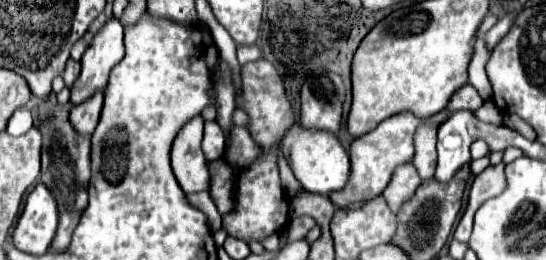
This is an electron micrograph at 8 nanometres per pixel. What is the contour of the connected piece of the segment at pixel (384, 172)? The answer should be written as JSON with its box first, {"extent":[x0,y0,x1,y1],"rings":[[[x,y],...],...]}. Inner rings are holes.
{"extent":[329,111,449,209],"rings":[[[441,111],[441,113],[433,115],[431,119],[417,119],[411,113],[399,113],[399,115],[393,115],[393,117],[385,119],[385,121],[381,121],[371,133],[365,133],[365,135],[353,139],[353,143],[349,147],[349,157],[351,157],[349,181],[347,181],[347,185],[341,191],[329,193],[331,203],[337,209],[343,209],[349,203],[369,201],[369,199],[377,197],[385,189],[385,185],[389,183],[389,179],[393,175],[393,169],[397,165],[413,159],[413,133],[415,133],[415,129],[419,125],[423,125],[423,123],[437,123],[437,125],[441,125],[447,117],[449,117],[447,111]]]}

